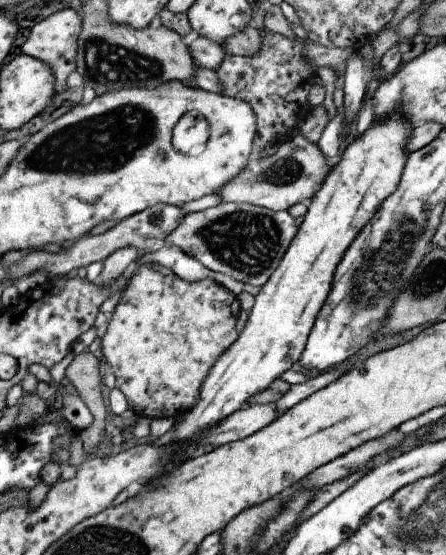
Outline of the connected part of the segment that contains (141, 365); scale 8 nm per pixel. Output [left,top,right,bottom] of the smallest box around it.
[100,263,240,419]

